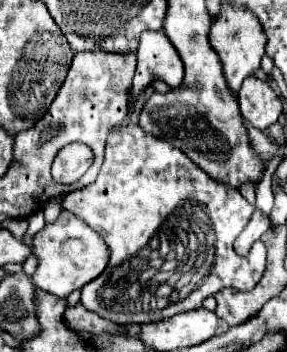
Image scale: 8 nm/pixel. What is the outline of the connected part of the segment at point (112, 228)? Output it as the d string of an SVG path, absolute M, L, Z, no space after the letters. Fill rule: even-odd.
M134 123L110 133L108 143L106 143L104 165L98 173L98 179L84 189L76 189L76 191L64 195L62 207L66 211L80 215L92 229L102 233L104 241L108 243L110 251L112 251L108 269L114 269L122 265L124 261L136 261L136 279L134 281L130 281L130 279L116 281L110 277L108 279L98 277L98 279L90 281L88 285L84 285L84 289L82 289L82 305L112 323L138 323L138 325L140 323L156 323L160 319L198 309L206 297L216 295L220 289L230 287L230 289L238 289L238 291L250 291L260 281L264 267L266 267L266 253L259 249L265 248L261 240L252 245L248 257L236 255L236 251L232 247L234 239L248 225L254 207L236 189L222 185L220 181L216 181L208 173L204 173L200 167L196 167L196 163L192 163L192 159L188 159L188 155L184 155L172 143L146 133L140 125L134 125ZM190 271L192 271L192 281L186 283L186 277L190 275ZM182 275L184 275L184 289L176 291L174 285Z

